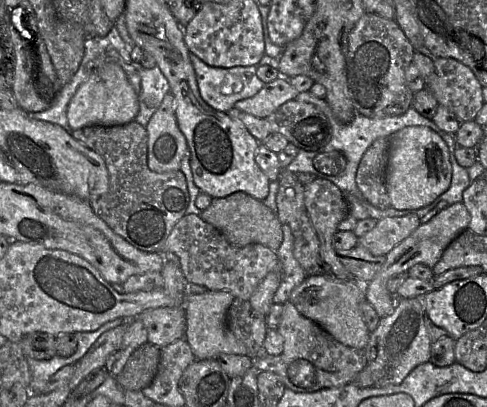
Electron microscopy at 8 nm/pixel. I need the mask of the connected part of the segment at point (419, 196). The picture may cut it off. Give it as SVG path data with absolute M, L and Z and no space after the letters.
M409 126L389 137L385 184L390 207L397 210L417 210L432 203L450 186L452 167L446 143L425 126Z

